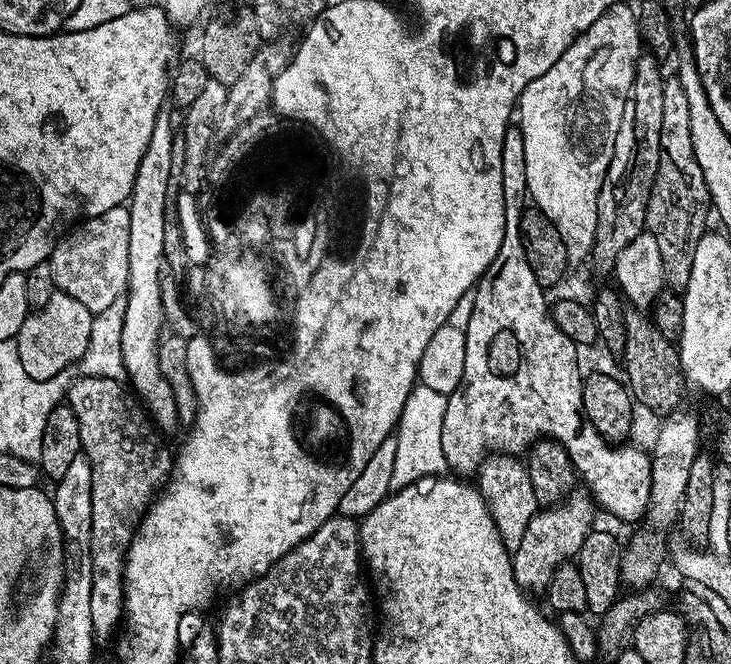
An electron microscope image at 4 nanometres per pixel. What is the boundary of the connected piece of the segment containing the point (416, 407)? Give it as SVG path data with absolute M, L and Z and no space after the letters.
M417 383L408 395L406 406L394 433L398 451L394 453L394 474L390 477L393 490L405 488L427 476L439 477L449 471L446 454L442 454L442 418L446 418L448 398L430 390L430 386Z

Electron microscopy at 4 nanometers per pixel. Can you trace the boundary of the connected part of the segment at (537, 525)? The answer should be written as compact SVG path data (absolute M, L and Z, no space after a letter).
M573 491L564 497L559 504L541 507L530 518L530 526L526 526L526 534L522 534L522 542L511 553L512 569L518 586L529 593L543 593L548 587L550 578L558 566L569 563L579 557L582 542L586 542L589 532L593 531L592 510L594 501L587 491Z

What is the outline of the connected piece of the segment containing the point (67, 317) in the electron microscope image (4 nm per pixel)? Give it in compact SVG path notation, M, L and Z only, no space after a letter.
M59 290L52 295L50 302L46 302L46 306L29 311L14 341L22 370L26 370L30 378L45 380L71 369L90 346L93 315L86 306L82 306L82 302L78 302L78 298L70 298L70 294Z

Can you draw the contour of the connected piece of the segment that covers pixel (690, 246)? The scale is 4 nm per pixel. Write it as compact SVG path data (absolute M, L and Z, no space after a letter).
M668 78L662 86L660 161L646 210L646 228L654 242L658 242L662 270L668 268L664 282L666 285L672 280L667 286L669 289L673 284L687 286L684 280L690 279L695 246L709 227L708 212L710 216L706 178L702 178L702 166L698 166L698 158L694 158L694 138L690 138L690 101L686 99L686 90L682 90L679 78Z

